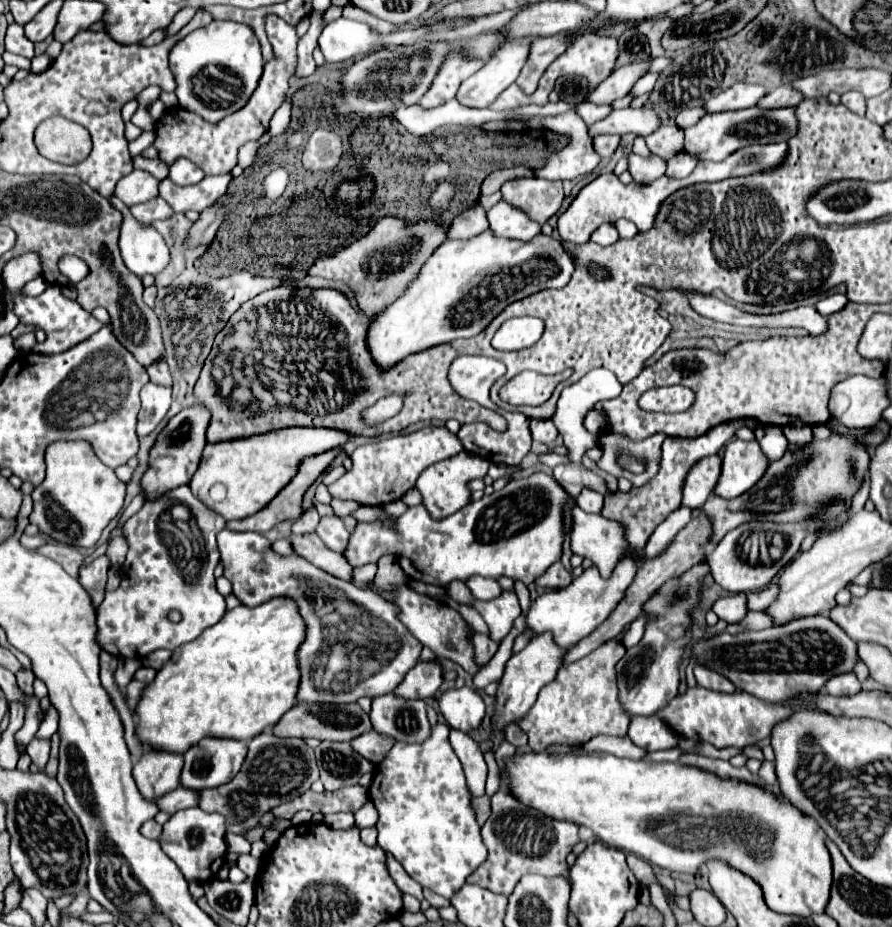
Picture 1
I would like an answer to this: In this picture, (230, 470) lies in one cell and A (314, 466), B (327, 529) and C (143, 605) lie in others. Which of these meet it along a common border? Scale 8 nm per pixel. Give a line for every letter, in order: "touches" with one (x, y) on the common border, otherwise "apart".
A: touches (284, 487)
B: apart
C: touches (204, 503)

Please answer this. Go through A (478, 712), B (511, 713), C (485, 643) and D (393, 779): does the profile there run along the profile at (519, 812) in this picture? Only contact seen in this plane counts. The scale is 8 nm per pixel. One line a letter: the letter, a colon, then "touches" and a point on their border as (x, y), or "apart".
A: apart
B: apart
C: apart
D: touches (487, 854)

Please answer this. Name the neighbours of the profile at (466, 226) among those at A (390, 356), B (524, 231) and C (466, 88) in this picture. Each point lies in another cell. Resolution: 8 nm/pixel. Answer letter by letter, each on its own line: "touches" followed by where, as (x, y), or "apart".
A: touches (468, 236)
B: touches (488, 219)
C: apart

